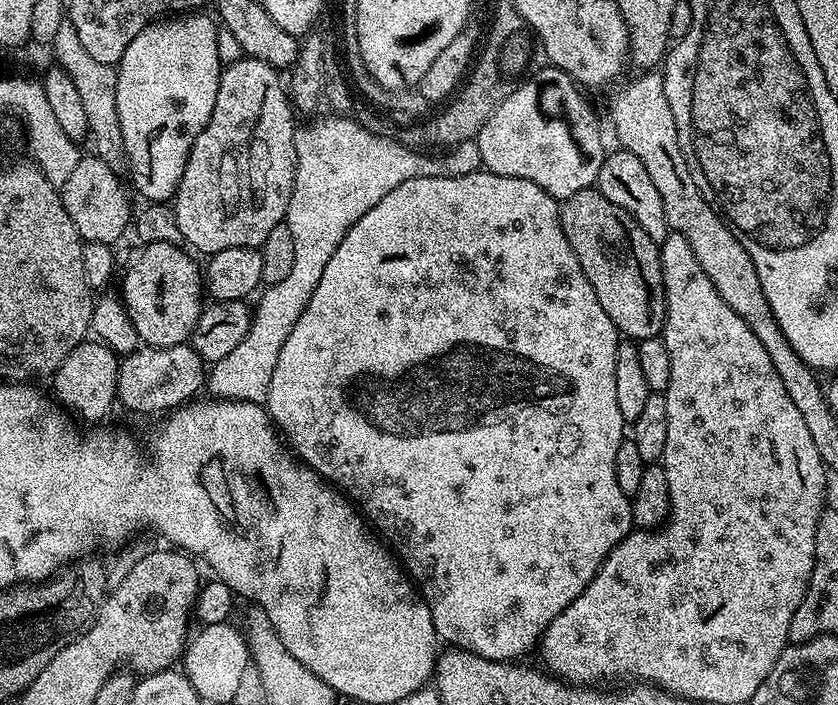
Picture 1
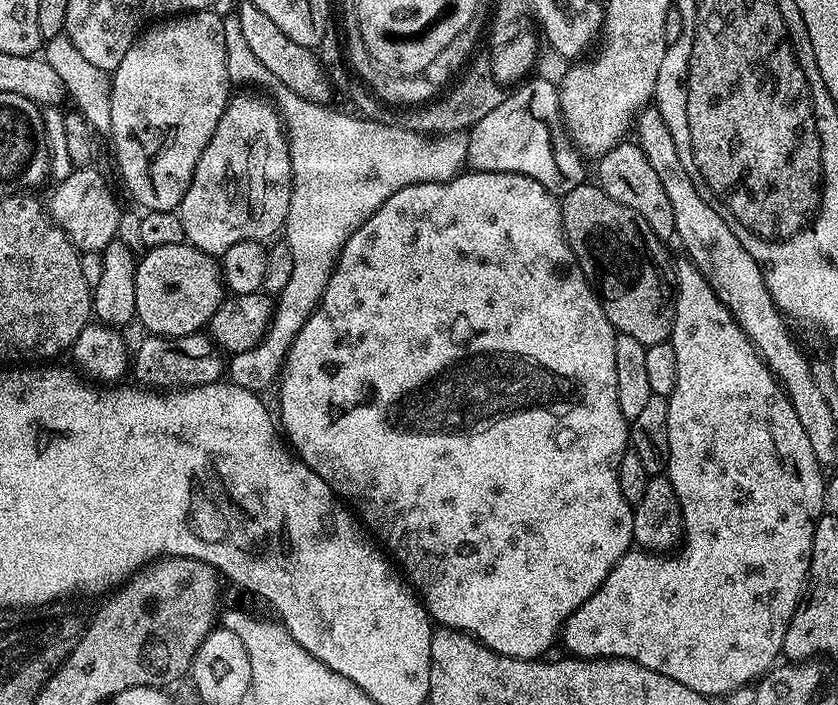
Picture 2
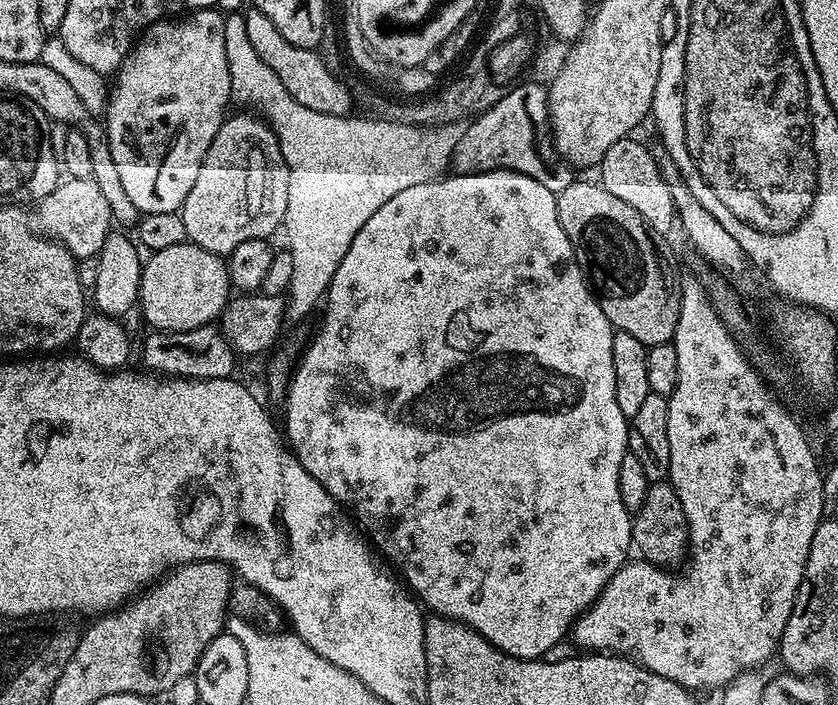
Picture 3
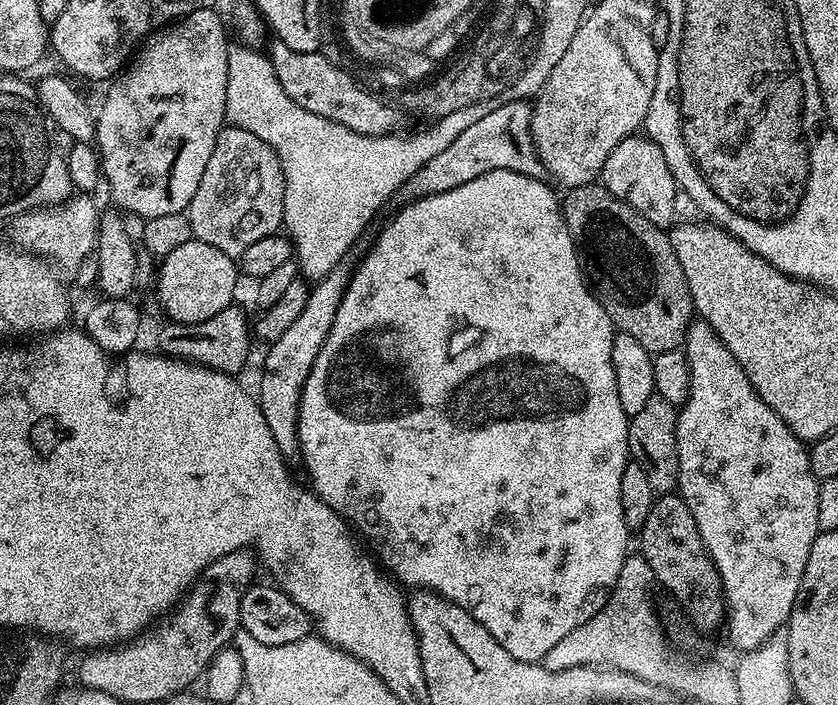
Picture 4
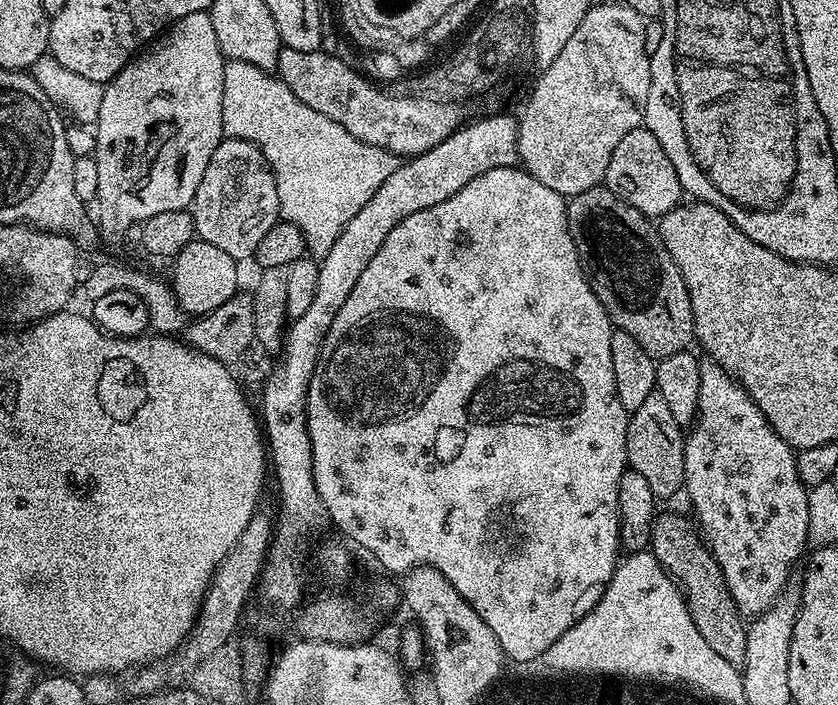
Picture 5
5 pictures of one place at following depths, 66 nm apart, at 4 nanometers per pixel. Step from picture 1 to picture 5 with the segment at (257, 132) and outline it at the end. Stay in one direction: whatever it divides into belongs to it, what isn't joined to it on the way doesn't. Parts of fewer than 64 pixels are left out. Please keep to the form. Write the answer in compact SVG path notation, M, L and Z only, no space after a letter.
M224 138L210 157L202 182L199 182L193 196L190 211L199 239L210 242L210 246L218 246L218 250L226 250L226 254L230 254L238 262L244 262L247 256L248 259L255 257L258 242L262 242L266 230L270 230L270 226L281 219L276 179L260 147L245 140Z

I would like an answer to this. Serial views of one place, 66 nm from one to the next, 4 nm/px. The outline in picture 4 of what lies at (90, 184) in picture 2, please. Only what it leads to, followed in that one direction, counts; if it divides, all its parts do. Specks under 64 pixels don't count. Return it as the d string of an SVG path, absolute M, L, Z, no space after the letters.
M76 194L63 204L35 208L32 212L13 216L10 220L13 236L11 239L17 248L47 258L61 273L74 274L84 267L85 258L93 255L97 249L96 236L99 234L102 212L101 209L96 209L92 199L88 194Z

